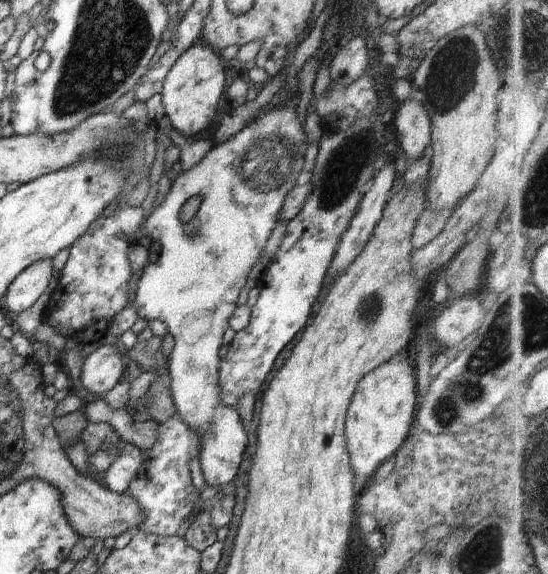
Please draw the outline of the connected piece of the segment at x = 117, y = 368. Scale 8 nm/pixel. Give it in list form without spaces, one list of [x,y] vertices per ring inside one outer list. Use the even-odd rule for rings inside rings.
[[[105,341],[91,353],[81,369],[82,390],[89,390],[97,396],[107,394],[119,382],[125,373],[124,351],[115,349]]]

